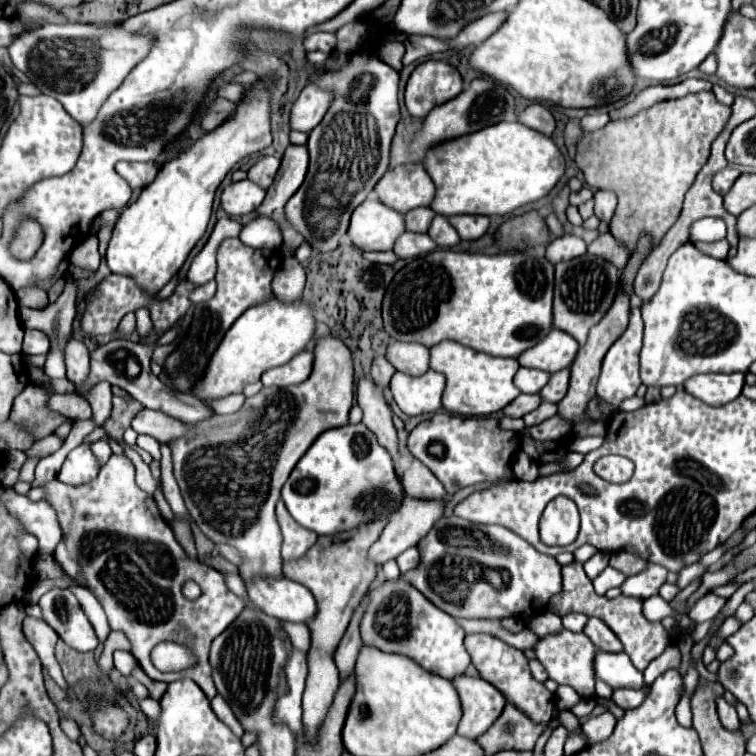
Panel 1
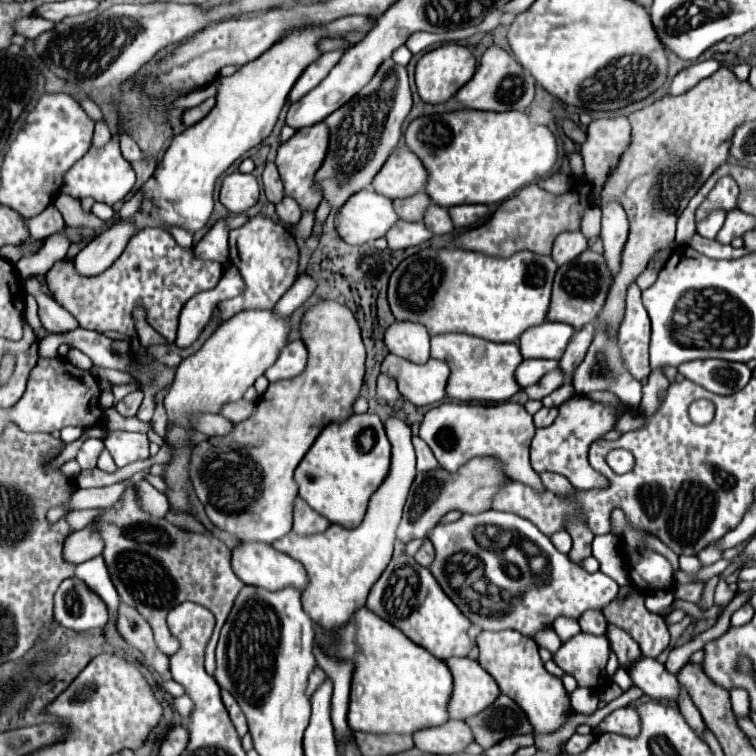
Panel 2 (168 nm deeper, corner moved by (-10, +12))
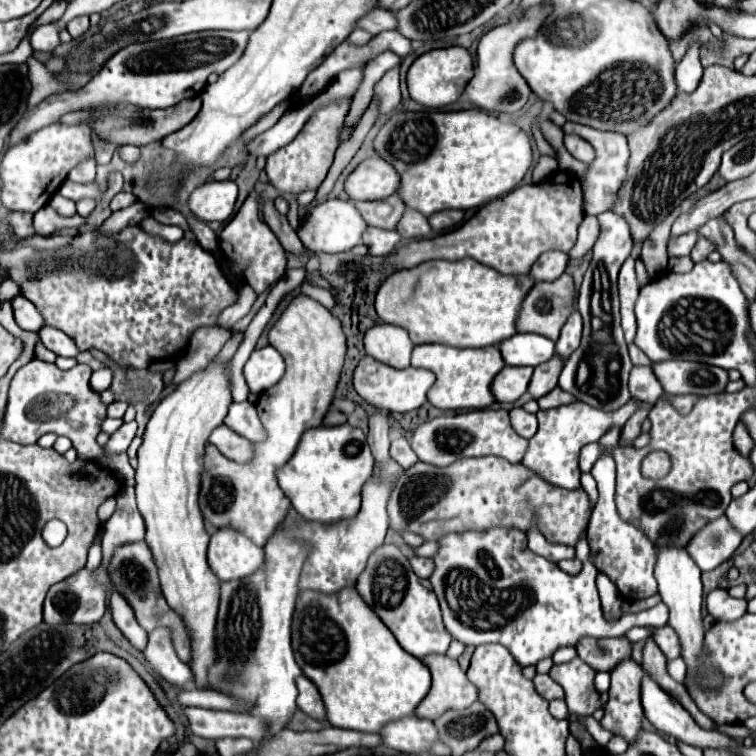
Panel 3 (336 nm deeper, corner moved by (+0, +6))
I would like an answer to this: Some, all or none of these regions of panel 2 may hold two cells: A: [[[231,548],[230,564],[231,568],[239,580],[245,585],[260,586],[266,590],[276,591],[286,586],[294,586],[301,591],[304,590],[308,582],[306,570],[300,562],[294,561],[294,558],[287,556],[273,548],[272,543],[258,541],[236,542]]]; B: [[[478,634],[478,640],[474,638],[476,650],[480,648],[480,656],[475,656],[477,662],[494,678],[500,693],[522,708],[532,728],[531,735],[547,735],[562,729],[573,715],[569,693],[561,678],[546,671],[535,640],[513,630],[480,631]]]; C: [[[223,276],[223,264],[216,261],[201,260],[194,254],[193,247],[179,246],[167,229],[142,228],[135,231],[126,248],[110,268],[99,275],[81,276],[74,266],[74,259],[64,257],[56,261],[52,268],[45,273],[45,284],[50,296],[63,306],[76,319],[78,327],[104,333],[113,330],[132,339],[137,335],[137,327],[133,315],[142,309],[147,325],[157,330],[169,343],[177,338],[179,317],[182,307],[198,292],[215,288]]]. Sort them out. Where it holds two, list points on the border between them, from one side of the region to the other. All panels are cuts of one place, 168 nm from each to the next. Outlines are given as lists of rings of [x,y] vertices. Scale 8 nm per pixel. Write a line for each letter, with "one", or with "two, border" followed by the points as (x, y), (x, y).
A: one
B: one
C: one

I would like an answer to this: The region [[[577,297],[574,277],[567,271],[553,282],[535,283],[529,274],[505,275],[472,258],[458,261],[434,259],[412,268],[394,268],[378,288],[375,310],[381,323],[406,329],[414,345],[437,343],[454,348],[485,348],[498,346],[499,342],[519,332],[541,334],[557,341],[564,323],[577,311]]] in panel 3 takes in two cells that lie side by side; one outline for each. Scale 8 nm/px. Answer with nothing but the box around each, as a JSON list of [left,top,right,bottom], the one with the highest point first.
[[375,258,535,348],[516,272,578,341]]

